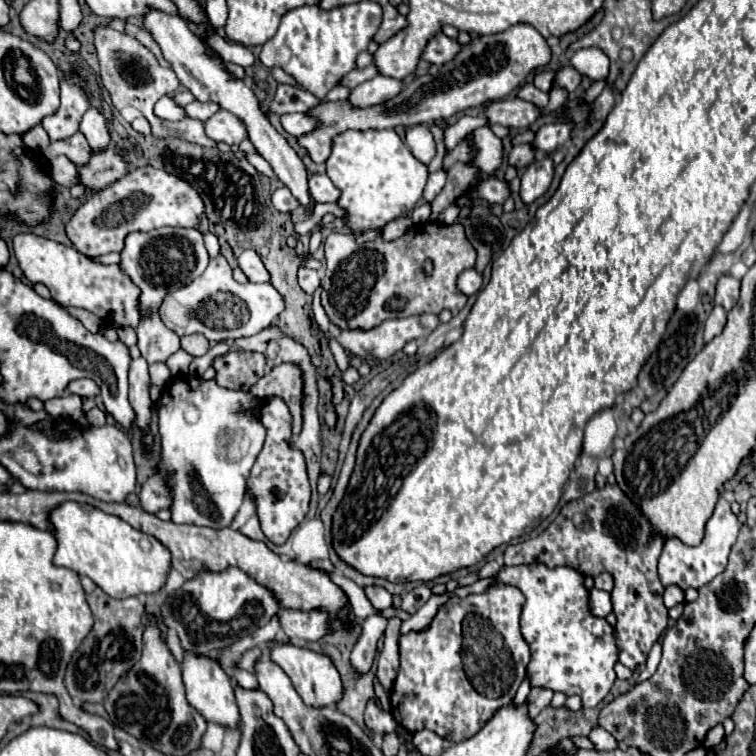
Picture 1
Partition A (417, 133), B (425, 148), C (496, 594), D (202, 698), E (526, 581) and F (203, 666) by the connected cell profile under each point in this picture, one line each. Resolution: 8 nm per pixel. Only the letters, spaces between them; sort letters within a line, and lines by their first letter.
A B
C
D F
E

